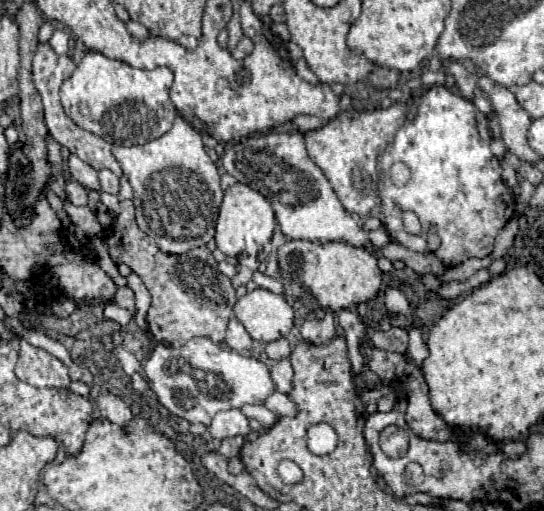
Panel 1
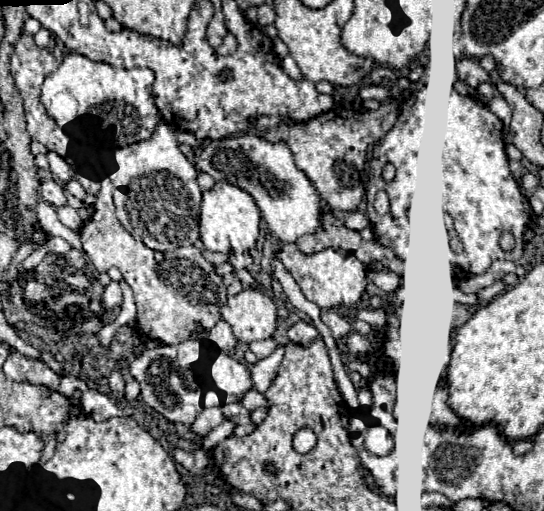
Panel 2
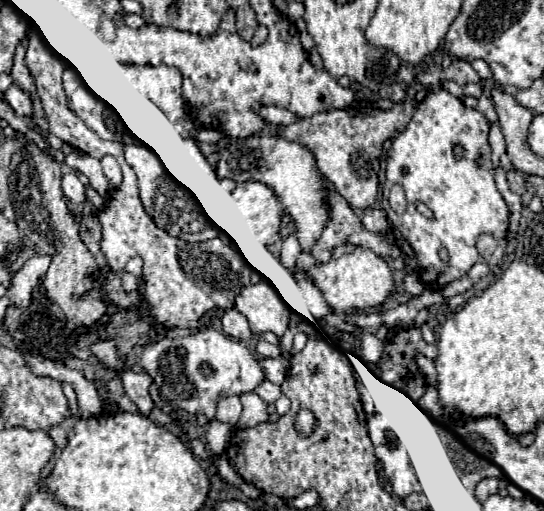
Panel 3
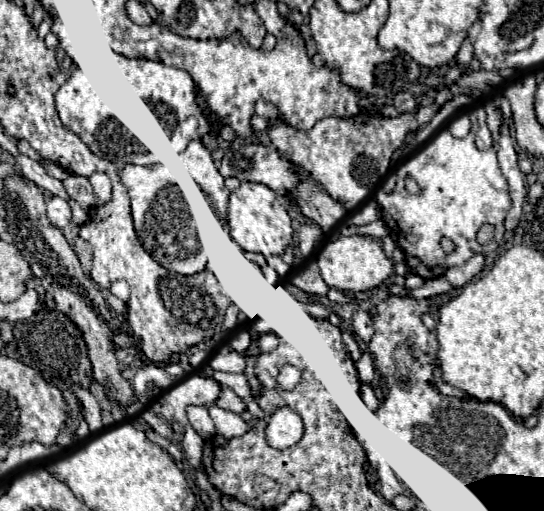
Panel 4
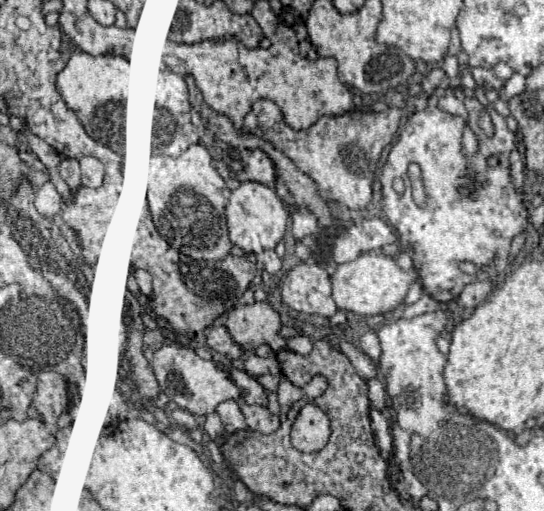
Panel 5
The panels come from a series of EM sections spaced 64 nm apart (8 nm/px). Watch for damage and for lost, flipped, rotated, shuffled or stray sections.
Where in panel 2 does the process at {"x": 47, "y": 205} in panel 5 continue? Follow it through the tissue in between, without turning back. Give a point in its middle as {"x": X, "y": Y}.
{"x": 53, "y": 193}

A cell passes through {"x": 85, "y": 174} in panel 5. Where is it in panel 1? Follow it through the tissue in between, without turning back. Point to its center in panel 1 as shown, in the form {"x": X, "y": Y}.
{"x": 110, "y": 183}

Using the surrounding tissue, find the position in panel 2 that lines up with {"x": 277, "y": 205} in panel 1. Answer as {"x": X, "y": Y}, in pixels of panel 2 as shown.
{"x": 260, "y": 204}

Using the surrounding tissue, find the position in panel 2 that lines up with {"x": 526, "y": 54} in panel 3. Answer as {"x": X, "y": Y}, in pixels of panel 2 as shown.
{"x": 536, "y": 51}

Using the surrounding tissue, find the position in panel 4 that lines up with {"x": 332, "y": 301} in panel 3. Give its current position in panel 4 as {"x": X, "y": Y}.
{"x": 325, "y": 278}

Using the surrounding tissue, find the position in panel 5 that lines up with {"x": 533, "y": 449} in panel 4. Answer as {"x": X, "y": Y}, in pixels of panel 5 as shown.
{"x": 522, "y": 469}

